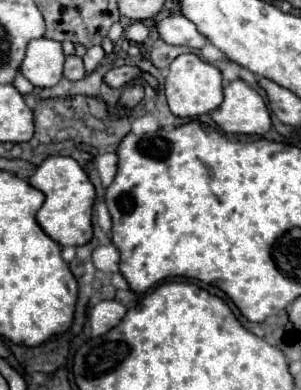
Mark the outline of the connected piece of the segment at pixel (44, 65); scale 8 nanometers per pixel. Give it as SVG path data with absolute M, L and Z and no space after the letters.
M32 39L26 49L26 57L20 65L20 73L34 87L52 87L62 79L64 51L58 41L52 39Z

